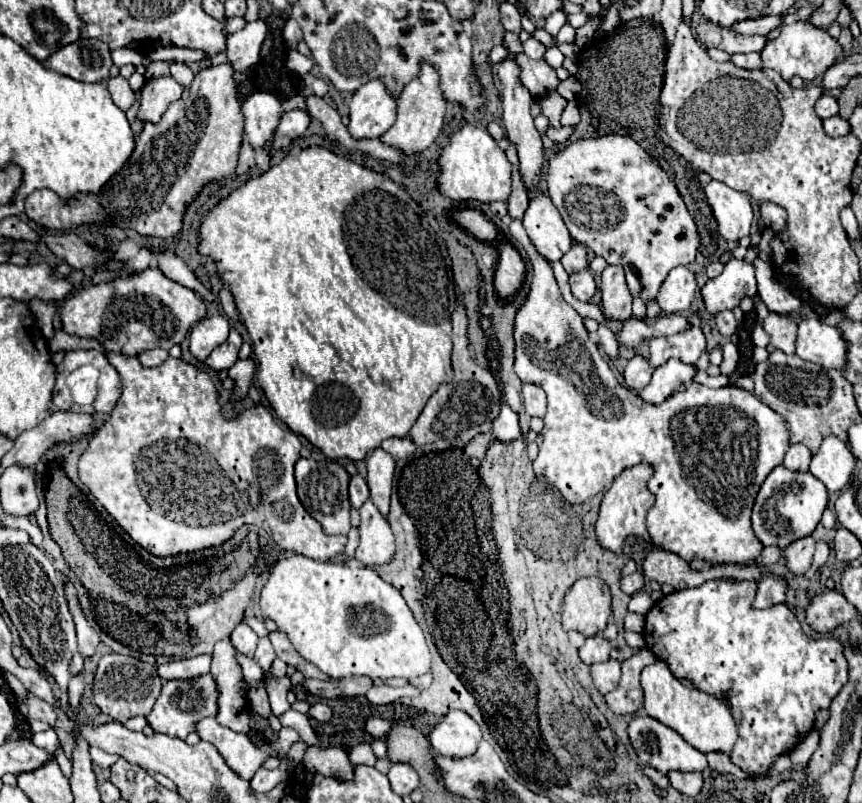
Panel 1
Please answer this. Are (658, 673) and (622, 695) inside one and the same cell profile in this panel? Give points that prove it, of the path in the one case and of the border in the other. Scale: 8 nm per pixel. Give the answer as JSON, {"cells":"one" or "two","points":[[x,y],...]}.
{"cells":"two","points":[[642,711],[644,704],[644,696],[643,689],[641,686],[641,672],[647,666],[656,663],[657,660]]}

